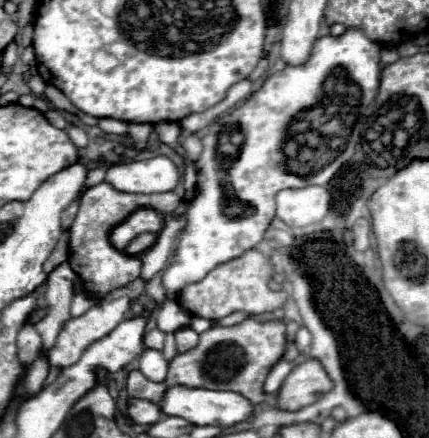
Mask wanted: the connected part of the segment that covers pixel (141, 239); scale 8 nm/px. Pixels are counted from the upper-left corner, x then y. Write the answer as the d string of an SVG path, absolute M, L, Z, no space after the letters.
M142 234L142 236L138 236L128 248L126 248L126 252L128 254L142 254L142 252L146 252L152 244L156 242L156 234Z

